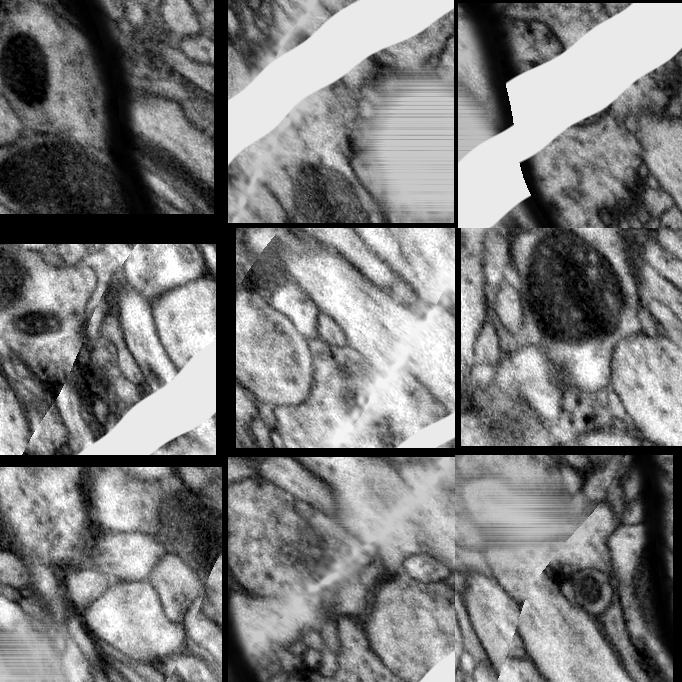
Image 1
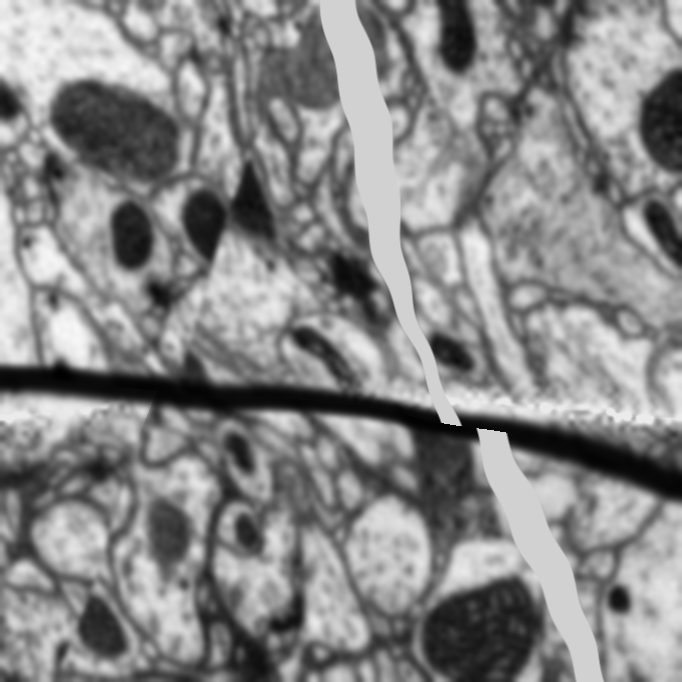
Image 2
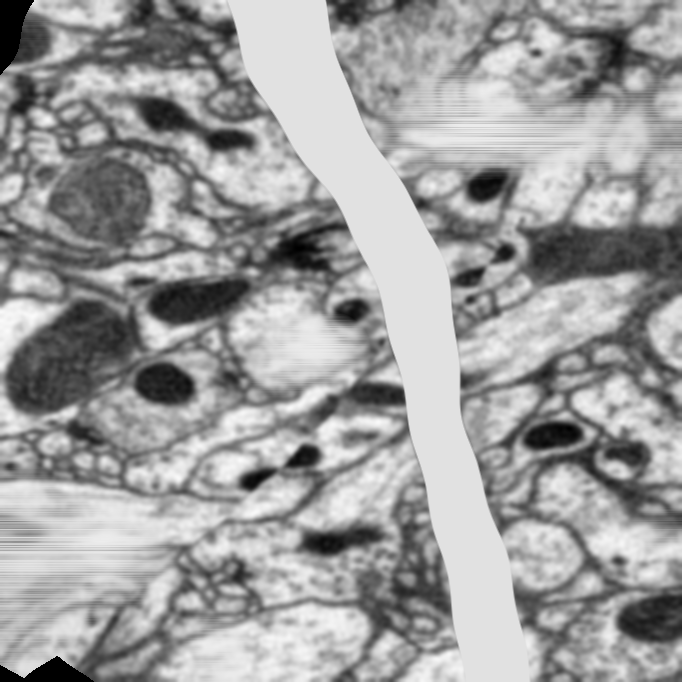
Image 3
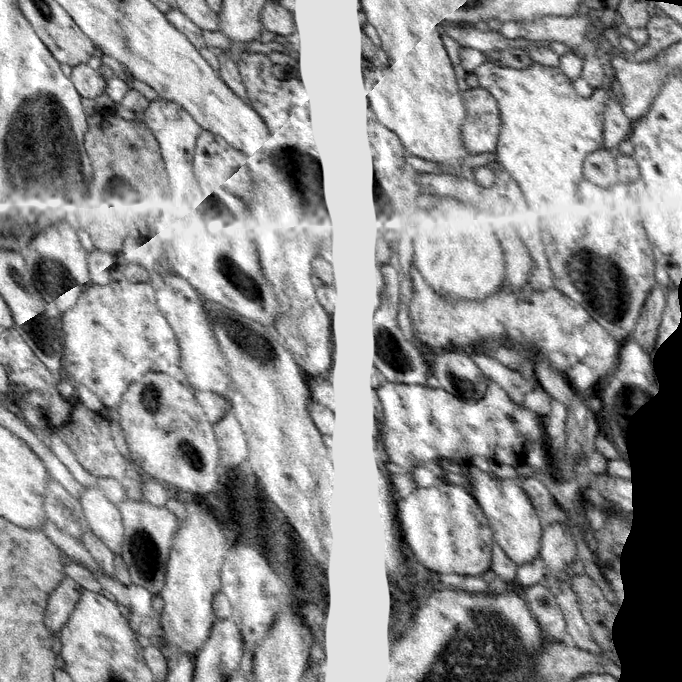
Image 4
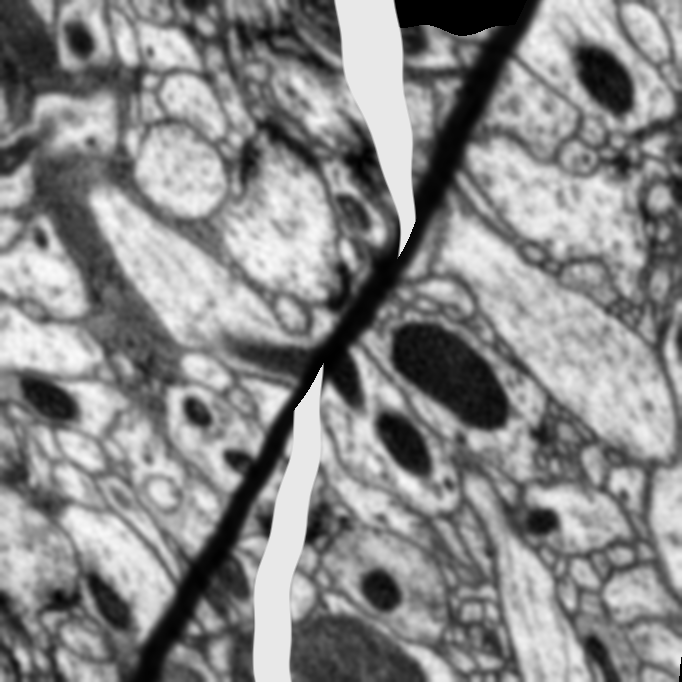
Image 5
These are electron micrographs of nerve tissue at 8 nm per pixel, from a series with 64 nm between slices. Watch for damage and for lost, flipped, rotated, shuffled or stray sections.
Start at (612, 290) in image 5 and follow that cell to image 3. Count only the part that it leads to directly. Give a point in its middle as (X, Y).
(346, 529)

